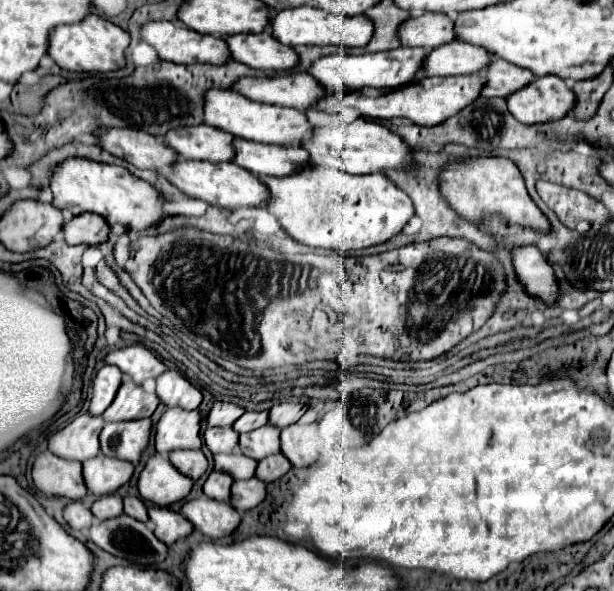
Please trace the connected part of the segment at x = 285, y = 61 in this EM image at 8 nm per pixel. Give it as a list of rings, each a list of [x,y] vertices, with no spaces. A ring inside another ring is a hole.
[[[268,30],[260,34],[236,34],[226,38],[232,58],[256,70],[292,70],[300,58],[292,46],[280,44]]]

